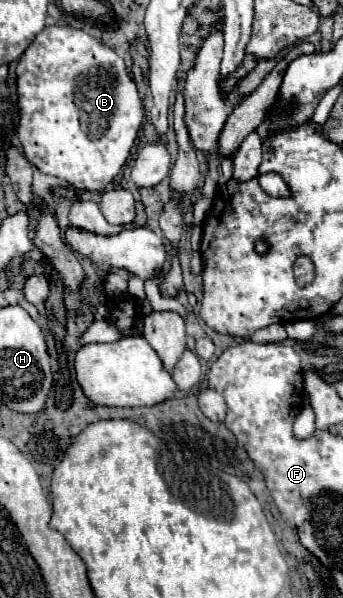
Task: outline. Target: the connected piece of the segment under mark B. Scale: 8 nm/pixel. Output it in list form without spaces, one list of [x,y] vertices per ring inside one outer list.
[[[52,24],[46,26],[20,56],[16,66],[16,86],[20,114],[18,138],[26,160],[42,174],[58,176],[88,192],[102,192],[126,164],[130,148],[144,122],[142,100],[134,80],[126,72],[124,60],[84,30]]]

